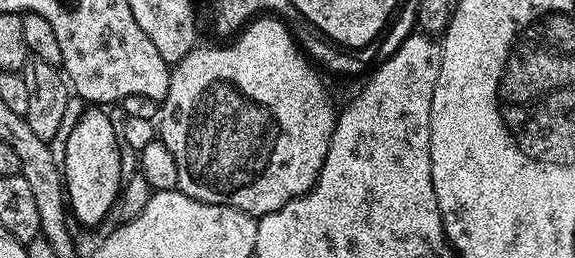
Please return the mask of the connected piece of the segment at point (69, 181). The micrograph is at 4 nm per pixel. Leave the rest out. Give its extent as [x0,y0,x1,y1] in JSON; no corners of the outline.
[63,106,121,224]

